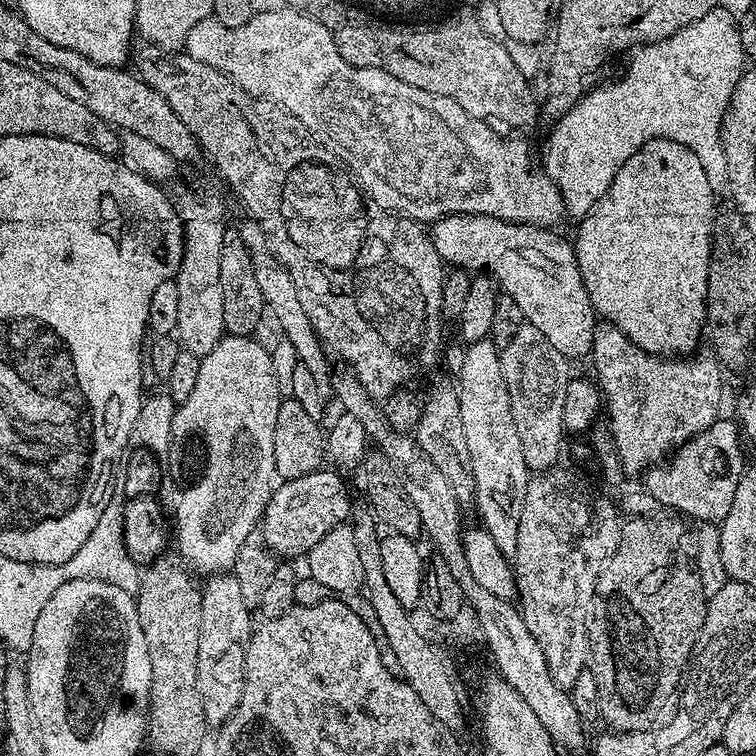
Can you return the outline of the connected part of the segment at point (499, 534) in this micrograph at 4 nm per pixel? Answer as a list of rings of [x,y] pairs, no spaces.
[[[480,340],[464,350],[458,395],[468,450],[466,460],[469,465],[472,463],[472,480],[476,483],[476,508],[484,519],[481,520],[483,528],[498,542],[498,550],[512,558],[518,546],[518,522],[528,493],[530,469],[510,406],[501,351],[493,342]]]

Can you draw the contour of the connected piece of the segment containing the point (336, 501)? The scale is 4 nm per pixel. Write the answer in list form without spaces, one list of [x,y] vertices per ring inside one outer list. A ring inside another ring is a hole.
[[[319,470],[304,477],[285,480],[273,491],[262,517],[264,543],[277,557],[307,557],[330,530],[341,527],[352,512],[352,496],[336,472]]]

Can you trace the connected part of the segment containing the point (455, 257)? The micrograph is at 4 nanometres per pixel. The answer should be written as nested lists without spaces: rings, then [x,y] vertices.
[[[458,213],[456,216],[444,216],[431,225],[430,235],[434,250],[438,250],[445,265],[456,270],[483,270],[498,283],[504,292],[516,303],[518,311],[524,315],[527,323],[538,326],[542,334],[554,345],[558,354],[569,358],[587,357],[592,351],[596,334],[598,313],[590,302],[590,294],[582,282],[580,267],[576,261],[576,249],[568,244],[551,228],[535,228],[532,224],[511,224],[509,220],[499,220],[489,216]]]

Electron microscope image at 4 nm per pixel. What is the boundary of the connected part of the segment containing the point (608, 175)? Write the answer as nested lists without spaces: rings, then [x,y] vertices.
[[[723,6],[711,8],[706,14],[702,14],[702,18],[698,18],[694,22],[687,24],[684,28],[678,29],[670,38],[659,40],[657,44],[643,45],[636,54],[637,56],[632,60],[632,65],[628,68],[628,73],[617,84],[608,84],[605,88],[599,88],[599,86],[593,87],[569,112],[564,113],[563,116],[553,123],[556,125],[553,126],[552,134],[548,138],[548,153],[544,156],[542,168],[543,171],[548,173],[548,177],[558,186],[558,190],[564,199],[564,211],[571,219],[573,216],[573,221],[579,222],[584,219],[584,215],[596,205],[596,200],[602,198],[602,194],[606,194],[606,190],[610,190],[610,182],[614,182],[614,174],[618,174],[618,170],[622,170],[625,162],[646,142],[650,142],[651,140],[673,140],[690,150],[694,150],[694,154],[698,154],[698,162],[702,162],[702,170],[706,170],[706,178],[710,182],[710,186],[714,190],[720,190],[720,188],[727,189],[729,187],[726,150],[720,137],[720,131],[724,129],[724,115],[728,113],[730,98],[734,94],[741,76],[746,71],[746,63],[744,64],[746,51],[742,46],[740,25],[737,17],[735,15],[732,17],[731,10],[723,8]]]

